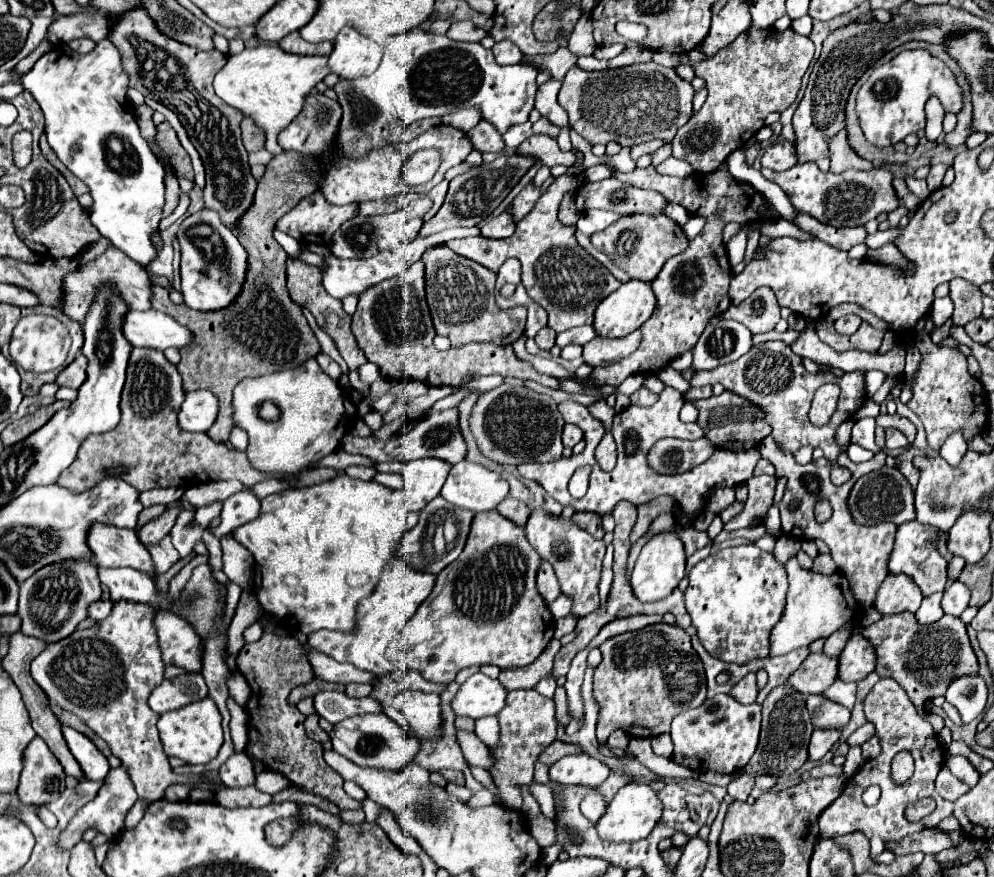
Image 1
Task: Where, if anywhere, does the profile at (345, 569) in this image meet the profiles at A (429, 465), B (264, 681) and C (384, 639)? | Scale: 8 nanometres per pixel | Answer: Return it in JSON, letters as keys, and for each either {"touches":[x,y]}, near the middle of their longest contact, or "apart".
{"A":{"touches":[404,494]},"B":{"touches":[272,616]},"C":{"touches":[357,605]}}

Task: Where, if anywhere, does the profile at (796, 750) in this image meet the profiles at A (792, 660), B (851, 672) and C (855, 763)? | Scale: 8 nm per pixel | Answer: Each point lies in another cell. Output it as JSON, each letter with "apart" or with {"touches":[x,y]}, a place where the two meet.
{"A":{"touches":[772,690]},"B":"apart","C":"apart"}

